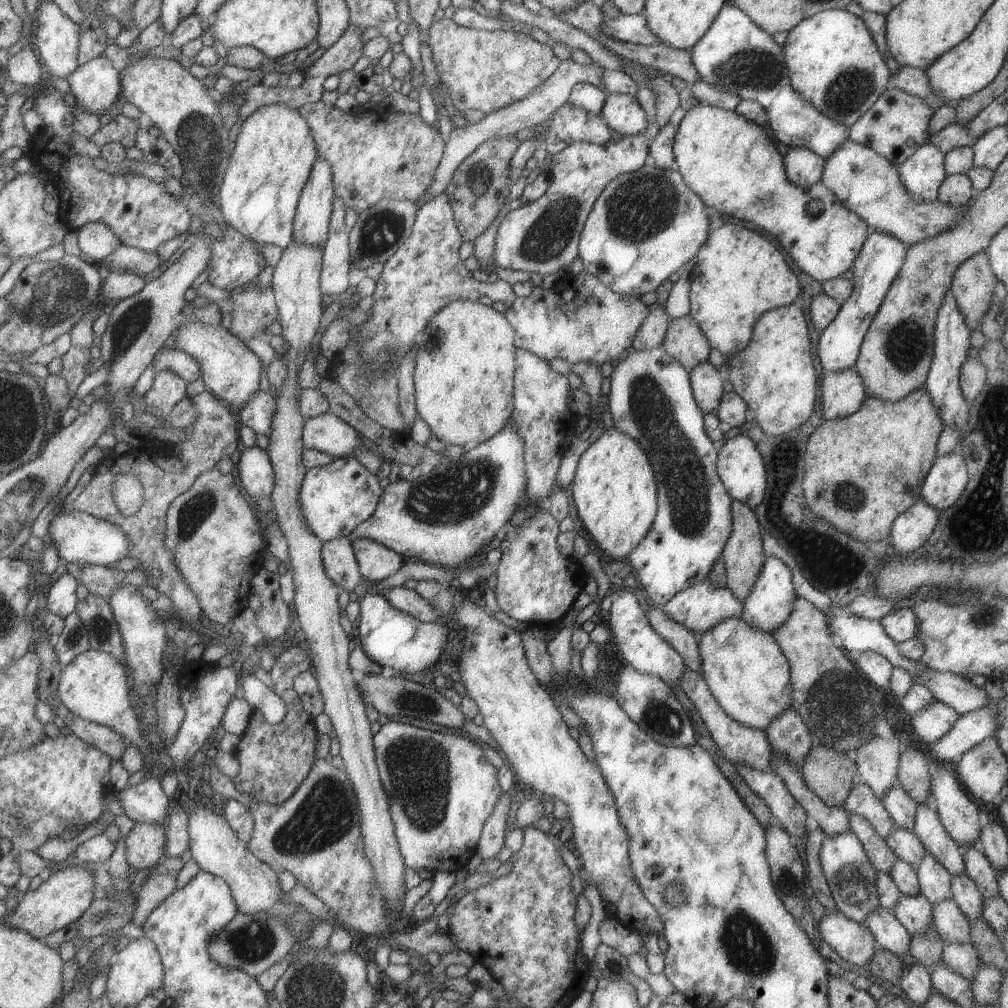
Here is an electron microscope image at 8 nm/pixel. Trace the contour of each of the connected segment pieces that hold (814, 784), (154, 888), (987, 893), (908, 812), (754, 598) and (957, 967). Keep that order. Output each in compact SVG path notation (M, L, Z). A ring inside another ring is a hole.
M819 744L804 756L800 772L808 789L828 807L841 807L857 779L856 764L845 753Z
M155 876L141 883L138 909L133 916L132 924L142 927L149 913L175 890L173 876Z
M977 845L962 848L965 874L977 885L981 896L990 899L998 894L998 872L993 870Z
M894 784L882 798L881 802L889 816L893 819L894 826L912 831L916 802L899 786Z
M765 557L754 587L742 602L741 619L752 629L769 633L772 636L772 632L777 630L789 618L796 596L791 583L789 568L780 559Z
M944 943L942 946L942 964L955 974L970 981L980 965L975 947L969 943Z

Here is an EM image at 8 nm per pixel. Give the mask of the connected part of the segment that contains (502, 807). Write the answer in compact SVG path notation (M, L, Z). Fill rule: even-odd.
M503 793L494 804L493 812L482 826L478 844L476 846L477 855L481 861L495 858L501 848L503 848L503 838L505 838L505 819L509 810L510 797Z

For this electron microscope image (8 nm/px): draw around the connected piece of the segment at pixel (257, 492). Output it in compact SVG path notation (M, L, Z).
M257 445L245 447L238 459L238 476L252 500L269 496L274 485L274 472L267 450Z

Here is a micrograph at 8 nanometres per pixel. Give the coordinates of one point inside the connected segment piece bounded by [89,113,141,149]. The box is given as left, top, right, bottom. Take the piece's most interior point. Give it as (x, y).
(121, 129)

